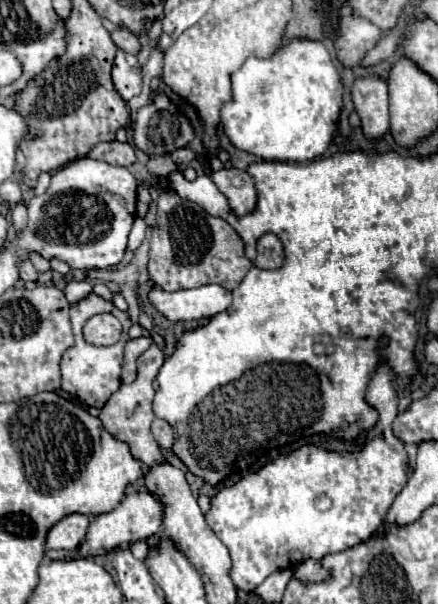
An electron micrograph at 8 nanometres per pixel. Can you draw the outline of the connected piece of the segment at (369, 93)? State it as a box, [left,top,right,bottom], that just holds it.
[352,77,388,139]

